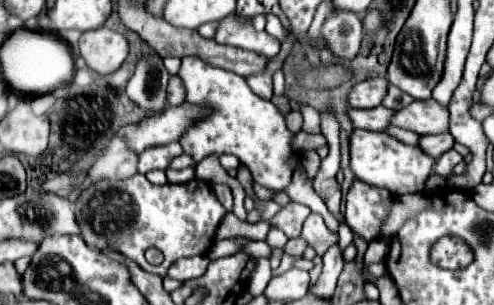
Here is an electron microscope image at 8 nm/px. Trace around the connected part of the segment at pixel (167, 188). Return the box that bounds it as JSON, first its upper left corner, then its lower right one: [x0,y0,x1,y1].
[75,173,225,277]

